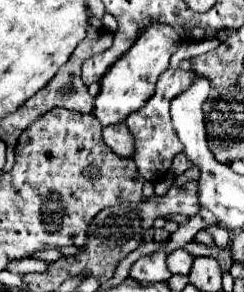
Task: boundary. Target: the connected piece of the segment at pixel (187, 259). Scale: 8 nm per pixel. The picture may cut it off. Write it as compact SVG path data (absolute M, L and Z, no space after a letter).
M179 248L173 254L169 254L167 266L169 266L169 270L173 274L185 274L187 276L191 272L191 266L193 266L193 256L189 252L185 252L185 250Z

